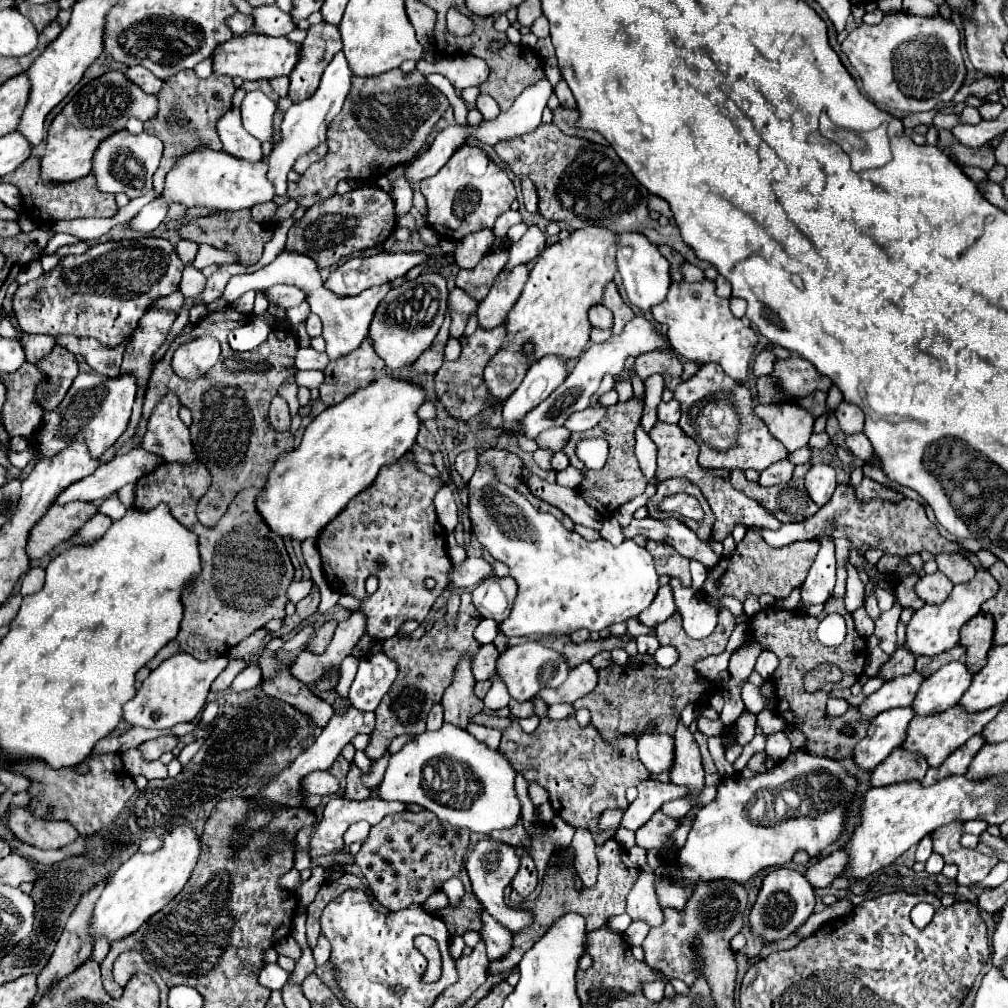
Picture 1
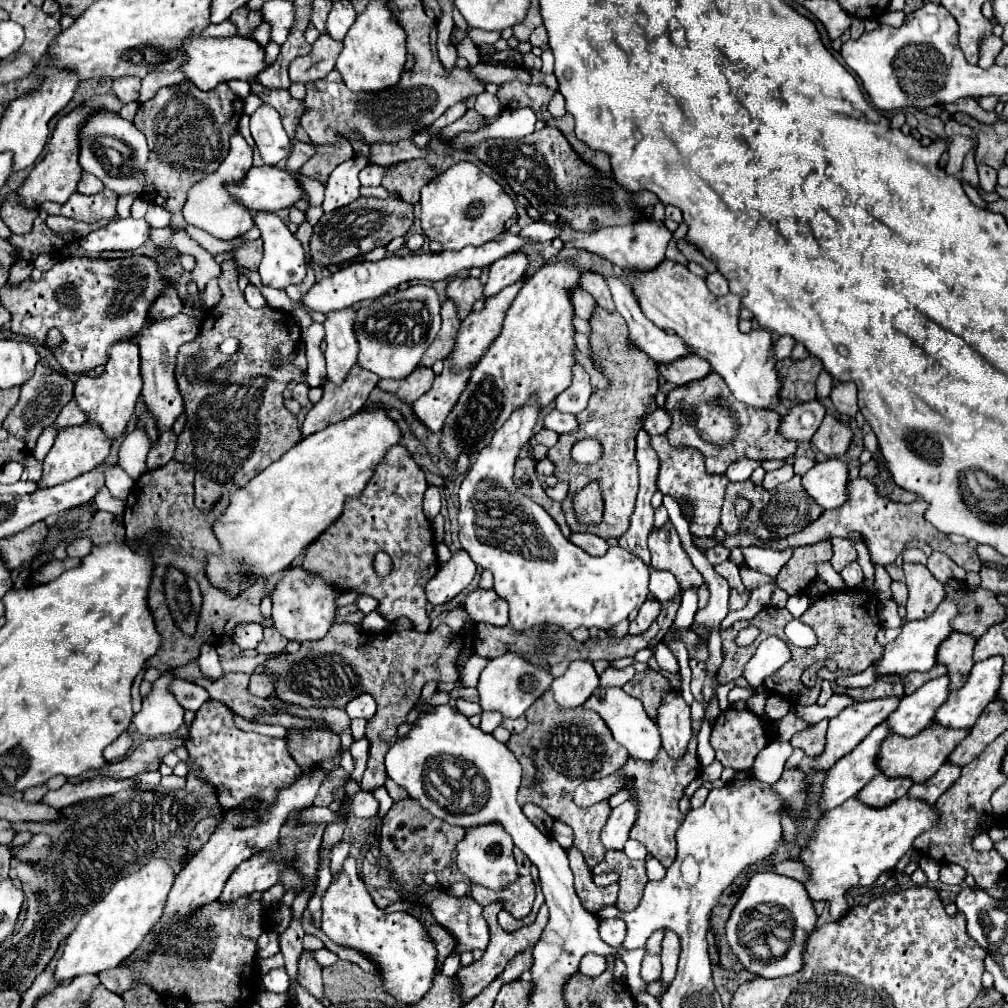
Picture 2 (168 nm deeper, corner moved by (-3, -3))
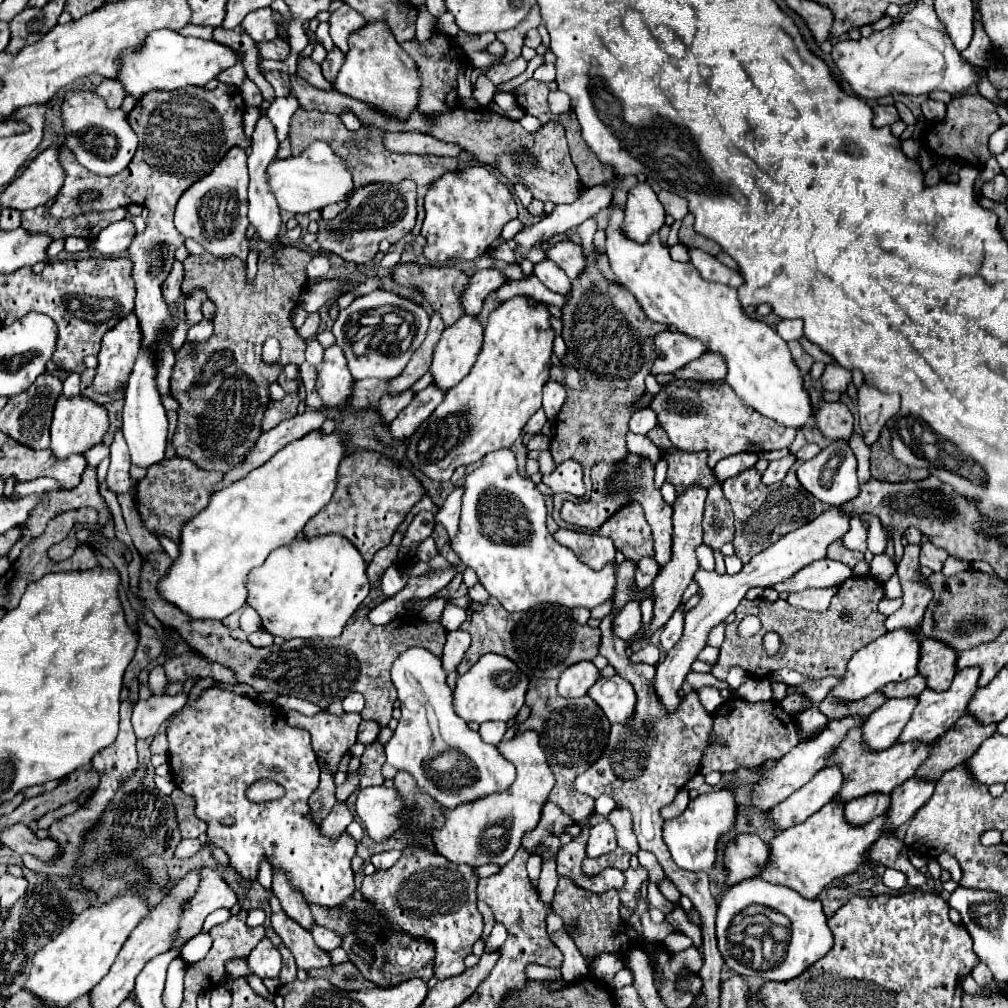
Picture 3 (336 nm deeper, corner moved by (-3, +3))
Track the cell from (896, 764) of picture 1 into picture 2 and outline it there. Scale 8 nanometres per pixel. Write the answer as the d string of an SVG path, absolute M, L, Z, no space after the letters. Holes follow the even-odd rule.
M879 774L869 784L865 784L865 788L857 794L857 798L863 804L867 804L867 806L881 808L881 806L887 806L893 800L905 796L911 786L913 786L913 782L909 782L905 778L893 778L893 780L889 780L889 776Z

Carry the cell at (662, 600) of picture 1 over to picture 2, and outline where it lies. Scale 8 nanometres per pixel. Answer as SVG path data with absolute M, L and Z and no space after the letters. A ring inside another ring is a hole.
M647 600L641 606L641 612L637 614L637 618L629 624L629 634L643 634L645 630L649 630L653 620L657 618L657 612L661 612L661 602L659 600Z

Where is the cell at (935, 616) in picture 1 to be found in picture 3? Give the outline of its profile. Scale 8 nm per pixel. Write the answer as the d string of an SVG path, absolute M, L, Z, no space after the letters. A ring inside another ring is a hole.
M893 630L885 636L877 638L875 642L863 646L853 654L853 658L847 664L847 672L839 678L839 684L835 684L829 692L839 702L857 702L877 690L881 690L889 682L903 682L917 674L917 662L919 662L919 638L917 634L909 630Z

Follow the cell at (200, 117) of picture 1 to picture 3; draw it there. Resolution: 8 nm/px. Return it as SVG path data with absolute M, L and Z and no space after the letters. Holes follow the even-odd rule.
M219 84L215 90L203 90L187 86L171 92L149 92L135 108L129 112L129 126L139 138L139 148L131 164L117 176L99 178L85 170L73 156L67 144L59 148L59 164L65 170L65 182L59 190L55 204L49 208L53 218L69 218L93 210L115 210L119 206L141 204L149 210L145 220L145 230L137 232L129 246L129 260L133 262L133 282L135 282L135 314L141 324L143 342L157 348L157 388L159 394L169 394L169 378L175 364L175 354L171 350L171 336L161 336L161 322L169 318L167 302L161 296L161 284L169 276L173 266L173 254L185 244L185 238L173 226L173 210L181 194L207 176L215 164L227 154L229 148L249 148L251 138L243 134L243 110L245 104L235 86ZM85 190L95 190L99 198L89 204L81 204L79 198Z

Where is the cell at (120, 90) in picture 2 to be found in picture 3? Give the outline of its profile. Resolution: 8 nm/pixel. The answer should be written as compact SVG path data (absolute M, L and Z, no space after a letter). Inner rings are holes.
M105 78L105 80L93 90L93 94L101 96L111 110L119 108L121 102L123 102L123 98L125 98L125 90L121 88L121 84L115 82L115 80L109 80L109 78Z

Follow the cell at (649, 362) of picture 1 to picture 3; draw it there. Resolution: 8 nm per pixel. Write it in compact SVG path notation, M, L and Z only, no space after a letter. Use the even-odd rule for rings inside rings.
M705 352L695 362L689 362L681 370L677 370L675 376L683 380L697 380L697 382L725 380L725 358L721 358L721 354Z

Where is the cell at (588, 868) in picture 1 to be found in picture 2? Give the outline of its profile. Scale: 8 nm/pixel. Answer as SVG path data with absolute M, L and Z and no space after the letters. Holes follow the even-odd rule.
M571 846L567 850L567 854L569 854L571 870L575 874L575 890L577 890L577 896L581 898L585 910L597 912L601 906L615 904L617 892L619 892L619 884L615 882L615 884L609 884L605 888L597 888L597 884L593 884L593 874L587 868L585 858L577 850L577 846Z

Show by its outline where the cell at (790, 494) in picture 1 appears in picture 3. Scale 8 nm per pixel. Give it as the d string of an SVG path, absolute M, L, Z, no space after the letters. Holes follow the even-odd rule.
M799 462L791 466L791 472L781 482L771 486L761 484L761 474L753 466L743 470L739 476L733 476L723 482L723 492L735 512L735 556L739 556L743 564L747 564L759 550L765 550L767 546L775 544L781 536L809 524L823 510L829 508L799 484L795 476L797 468Z

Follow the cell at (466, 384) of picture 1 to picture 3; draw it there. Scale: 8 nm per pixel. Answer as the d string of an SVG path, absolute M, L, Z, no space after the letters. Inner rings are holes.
M433 384L415 394L411 404L389 424L391 436L395 440L407 440L419 428L419 424L437 408L437 404L441 404L443 396L445 394Z

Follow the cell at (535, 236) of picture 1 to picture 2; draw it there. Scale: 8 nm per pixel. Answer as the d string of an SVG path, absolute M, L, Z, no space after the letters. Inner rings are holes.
M511 252L509 256L503 256L501 260L491 264L489 280L485 284L485 298L495 296L505 286L521 280L525 276L525 270L529 266L529 256L521 252Z

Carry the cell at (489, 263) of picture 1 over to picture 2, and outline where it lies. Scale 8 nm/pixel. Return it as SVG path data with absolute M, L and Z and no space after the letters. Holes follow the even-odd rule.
M453 278L447 286L447 296L457 304L457 314L463 320L465 316L471 314L473 304L483 298L483 284L473 282L473 278Z

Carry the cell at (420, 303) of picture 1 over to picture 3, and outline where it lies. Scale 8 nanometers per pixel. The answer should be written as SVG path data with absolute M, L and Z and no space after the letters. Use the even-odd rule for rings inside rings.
M375 290L371 294L359 296L339 312L339 318L333 324L333 334L337 338L337 346L341 346L349 370L355 380L361 378L379 378L391 380L403 372L413 352L421 346L429 326L427 312L415 302L401 298L397 294ZM409 340L409 346L399 346Z

